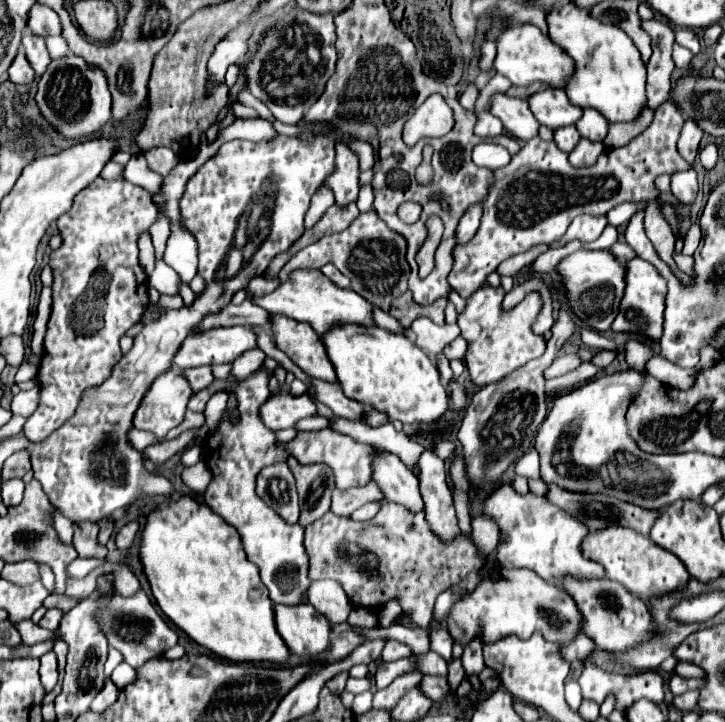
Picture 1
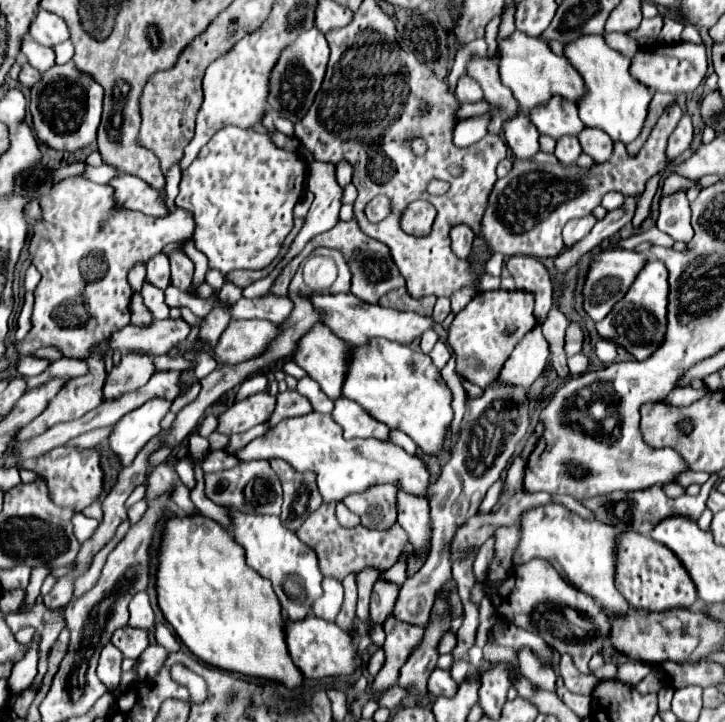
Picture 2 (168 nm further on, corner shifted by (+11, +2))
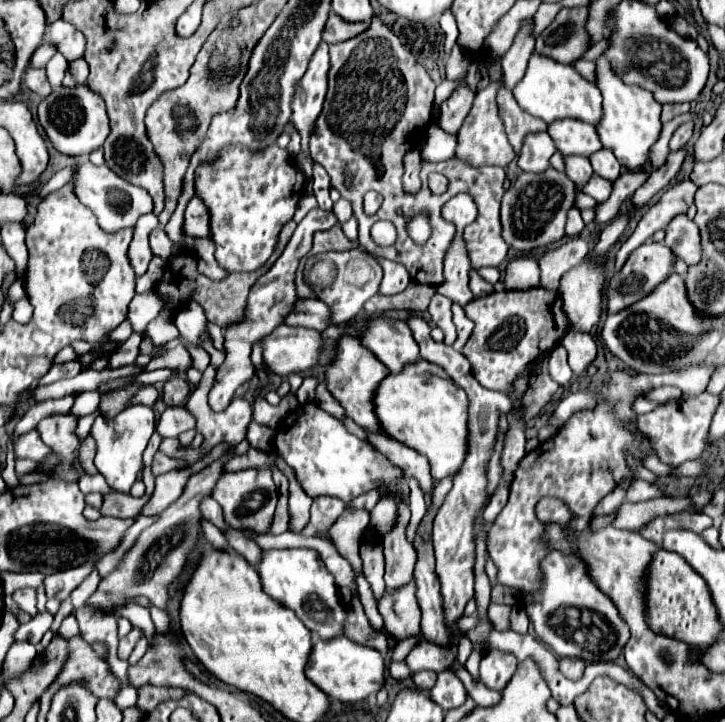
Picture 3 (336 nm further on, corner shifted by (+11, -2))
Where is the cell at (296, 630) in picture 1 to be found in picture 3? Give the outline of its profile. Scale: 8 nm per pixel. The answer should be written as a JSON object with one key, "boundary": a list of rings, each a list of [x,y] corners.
{"boundary":[[[346,636],[332,638],[328,642],[314,642],[312,652],[308,656],[306,676],[314,682],[322,692],[326,692],[332,700],[340,702],[358,702],[368,698],[370,692],[378,692],[384,684],[384,656],[368,646],[356,644]]]}

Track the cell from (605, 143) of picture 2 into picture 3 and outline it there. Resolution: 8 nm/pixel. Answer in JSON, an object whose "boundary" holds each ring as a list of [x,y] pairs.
{"boundary":[[[602,148],[602,150],[594,152],[594,154],[590,156],[590,162],[592,162],[594,174],[598,174],[598,176],[610,180],[610,182],[614,182],[616,176],[620,174],[620,170],[622,170],[620,162],[618,162],[616,156],[612,154],[612,150],[608,150],[608,148]]]}

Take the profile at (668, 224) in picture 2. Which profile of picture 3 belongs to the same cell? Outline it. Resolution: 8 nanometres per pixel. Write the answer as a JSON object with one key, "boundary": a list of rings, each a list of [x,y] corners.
{"boundary":[[[686,214],[674,216],[672,222],[666,226],[664,244],[690,266],[700,260],[698,226]]]}

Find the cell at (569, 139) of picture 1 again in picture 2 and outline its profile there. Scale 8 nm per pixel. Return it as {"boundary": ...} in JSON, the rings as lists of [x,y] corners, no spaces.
{"boundary":[[[564,136],[564,138],[560,138],[558,142],[556,142],[556,158],[562,162],[562,164],[566,164],[566,166],[572,166],[572,164],[576,164],[576,160],[578,160],[578,156],[582,154],[582,146],[580,146],[580,142],[578,142],[578,138],[574,138],[574,136]]]}

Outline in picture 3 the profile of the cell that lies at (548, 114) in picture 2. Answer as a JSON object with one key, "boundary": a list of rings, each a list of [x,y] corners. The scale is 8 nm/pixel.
{"boundary":[[[562,118],[562,120],[550,122],[548,134],[564,156],[568,154],[590,156],[592,152],[602,148],[600,140],[596,138],[594,126],[586,122],[578,122],[576,118]]]}

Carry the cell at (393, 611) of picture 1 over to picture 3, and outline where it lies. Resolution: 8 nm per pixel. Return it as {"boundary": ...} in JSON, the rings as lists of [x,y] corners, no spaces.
{"boundary":[[[408,479],[409,493],[409,507],[411,511],[411,519],[406,528],[406,538],[408,542],[414,542],[414,534],[416,534],[417,527],[426,514],[426,503],[424,500],[424,493],[416,479]]]}

